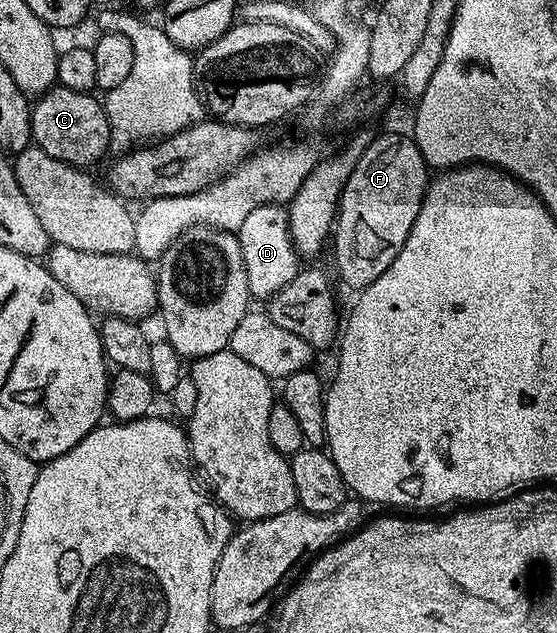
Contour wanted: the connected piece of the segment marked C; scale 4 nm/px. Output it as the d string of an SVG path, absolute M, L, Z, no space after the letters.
M55 86L32 108L30 128L32 140L37 147L65 164L76 168L89 169L110 148L110 128L112 122L106 117L106 109L101 99L89 92L77 92Z

